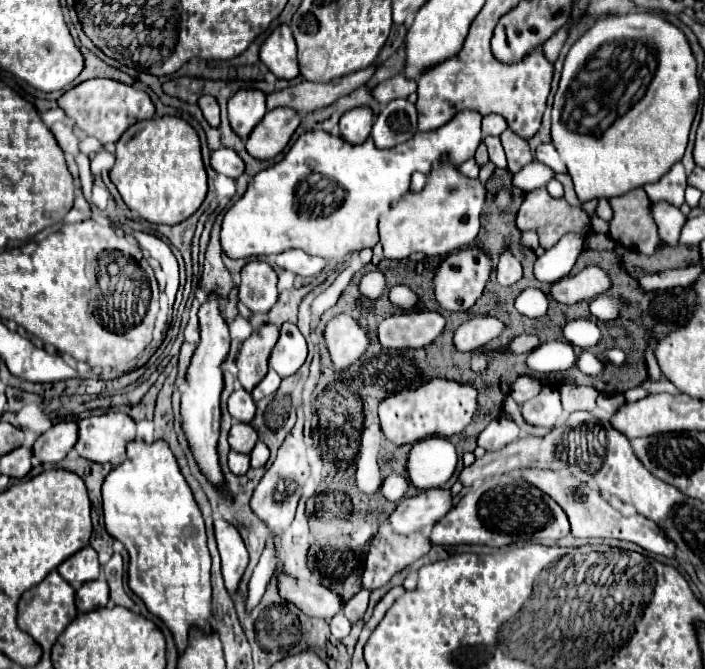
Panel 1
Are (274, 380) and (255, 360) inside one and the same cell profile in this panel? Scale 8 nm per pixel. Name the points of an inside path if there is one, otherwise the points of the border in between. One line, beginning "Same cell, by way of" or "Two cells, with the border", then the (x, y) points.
Two cells, with the border (251, 393), (252, 390), (267, 376), (269, 369)

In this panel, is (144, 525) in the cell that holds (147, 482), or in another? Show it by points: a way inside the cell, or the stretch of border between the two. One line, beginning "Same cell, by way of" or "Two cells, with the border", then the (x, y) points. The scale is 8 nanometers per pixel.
Same cell, by way of (139, 501)

